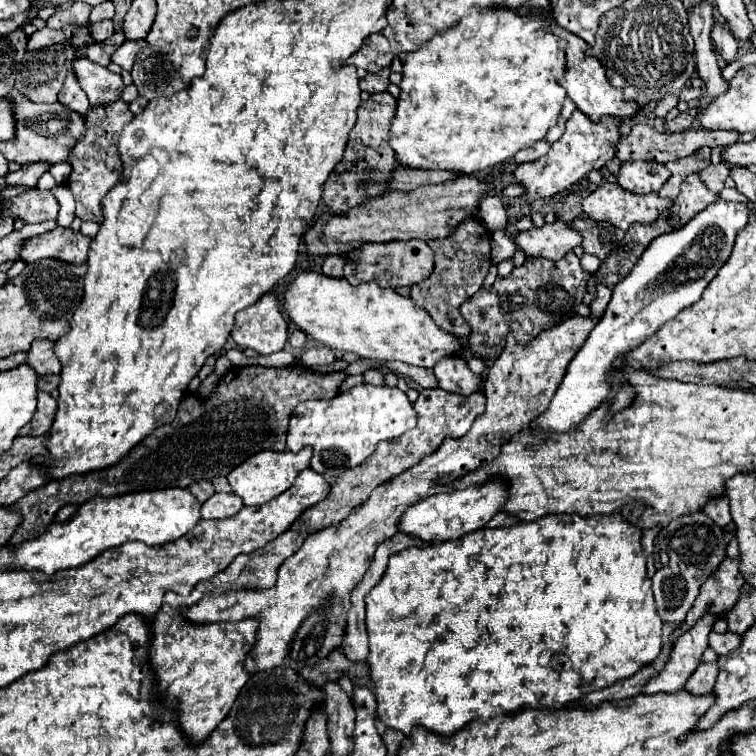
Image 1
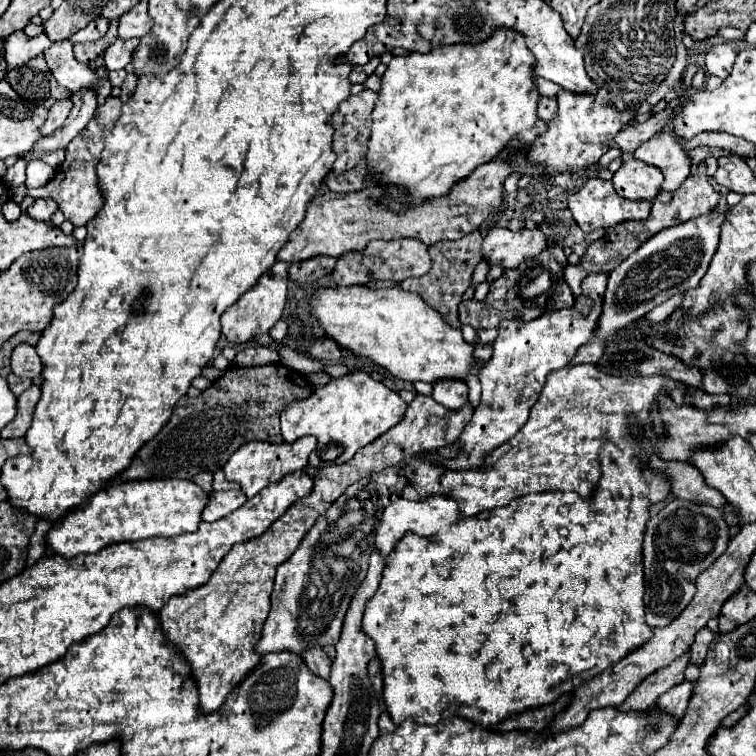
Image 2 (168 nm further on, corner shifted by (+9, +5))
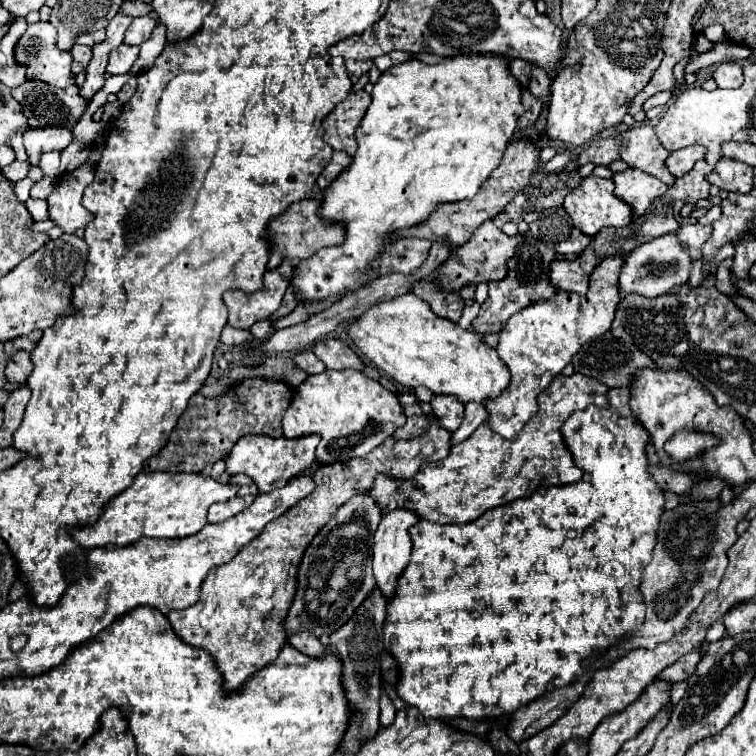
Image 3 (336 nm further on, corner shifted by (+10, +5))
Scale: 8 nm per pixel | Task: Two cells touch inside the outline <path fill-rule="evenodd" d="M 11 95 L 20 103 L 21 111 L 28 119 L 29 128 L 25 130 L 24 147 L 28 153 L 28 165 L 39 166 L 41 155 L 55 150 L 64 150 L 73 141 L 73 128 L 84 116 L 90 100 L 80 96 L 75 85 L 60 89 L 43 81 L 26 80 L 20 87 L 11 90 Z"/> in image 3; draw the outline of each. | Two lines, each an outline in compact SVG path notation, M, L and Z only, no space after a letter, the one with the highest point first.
M26 80L20 87L11 90L11 95L20 103L21 111L28 119L31 129L41 127L64 127L73 130L78 120L84 116L90 100L80 96L79 88L75 85L60 89L43 83L43 81Z
M64 127L28 128L23 133L24 147L28 153L28 165L39 166L41 155L55 150L64 150L73 141L73 130Z

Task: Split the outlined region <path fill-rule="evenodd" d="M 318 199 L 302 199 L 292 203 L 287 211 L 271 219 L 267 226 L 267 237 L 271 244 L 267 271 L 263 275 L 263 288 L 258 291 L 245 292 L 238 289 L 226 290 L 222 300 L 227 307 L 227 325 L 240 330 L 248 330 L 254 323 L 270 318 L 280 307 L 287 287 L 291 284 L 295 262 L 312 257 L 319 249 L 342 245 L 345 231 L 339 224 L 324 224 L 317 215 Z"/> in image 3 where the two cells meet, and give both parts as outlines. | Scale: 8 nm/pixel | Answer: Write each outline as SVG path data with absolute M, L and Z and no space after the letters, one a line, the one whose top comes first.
M302 199L292 203L287 211L281 212L279 217L271 219L267 226L267 237L271 244L267 270L275 269L282 260L294 263L312 257L319 249L342 245L345 231L339 224L324 224L317 215L318 199Z
M282 260L275 269L265 271L261 290L226 290L222 300L229 314L227 325L248 330L254 323L270 318L270 315L280 307L287 287L291 284L293 268L293 261Z

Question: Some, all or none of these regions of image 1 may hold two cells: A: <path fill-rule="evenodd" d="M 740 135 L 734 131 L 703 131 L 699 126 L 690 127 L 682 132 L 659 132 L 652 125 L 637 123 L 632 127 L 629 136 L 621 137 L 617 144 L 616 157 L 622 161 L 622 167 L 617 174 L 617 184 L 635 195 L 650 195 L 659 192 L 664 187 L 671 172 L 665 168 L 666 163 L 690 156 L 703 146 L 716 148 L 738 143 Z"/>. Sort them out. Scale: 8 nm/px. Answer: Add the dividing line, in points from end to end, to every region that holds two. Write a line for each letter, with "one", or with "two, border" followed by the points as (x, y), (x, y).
A: two, border (623, 163), (629, 160), (650, 160), (664, 165)

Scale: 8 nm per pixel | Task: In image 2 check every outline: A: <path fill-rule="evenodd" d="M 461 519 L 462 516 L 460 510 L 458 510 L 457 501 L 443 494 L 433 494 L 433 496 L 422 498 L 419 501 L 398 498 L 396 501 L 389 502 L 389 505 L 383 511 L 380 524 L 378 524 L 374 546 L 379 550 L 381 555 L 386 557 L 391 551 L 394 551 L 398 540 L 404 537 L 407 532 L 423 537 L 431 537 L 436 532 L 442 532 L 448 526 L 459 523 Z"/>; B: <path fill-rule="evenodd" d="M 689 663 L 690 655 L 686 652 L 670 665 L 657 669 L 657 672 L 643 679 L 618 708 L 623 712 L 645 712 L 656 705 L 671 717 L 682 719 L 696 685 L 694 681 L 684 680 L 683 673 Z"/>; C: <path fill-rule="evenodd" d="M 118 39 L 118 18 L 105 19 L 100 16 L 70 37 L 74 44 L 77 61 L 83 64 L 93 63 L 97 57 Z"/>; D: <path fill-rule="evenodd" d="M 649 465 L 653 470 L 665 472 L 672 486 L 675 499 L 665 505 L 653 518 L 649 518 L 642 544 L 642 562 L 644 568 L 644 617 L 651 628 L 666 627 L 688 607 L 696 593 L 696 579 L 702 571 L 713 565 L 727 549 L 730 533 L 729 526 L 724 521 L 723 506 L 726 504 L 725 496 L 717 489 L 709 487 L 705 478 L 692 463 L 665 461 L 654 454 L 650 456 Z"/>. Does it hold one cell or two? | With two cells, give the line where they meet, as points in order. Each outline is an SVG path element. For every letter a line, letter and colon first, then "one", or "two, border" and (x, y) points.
A: one
B: two, border (684, 680), (666, 690), (656, 700), (655, 704)
C: two, border (109, 20), (108, 27), (102, 36), (96, 40), (76, 42), (74, 44)
D: two, border (675, 498), (684, 498), (700, 504), (710, 504), (721, 510)

